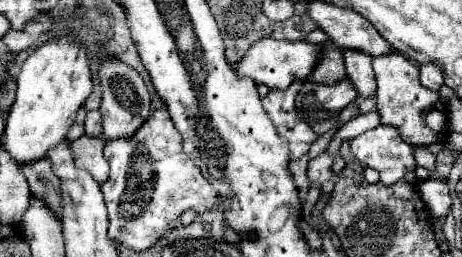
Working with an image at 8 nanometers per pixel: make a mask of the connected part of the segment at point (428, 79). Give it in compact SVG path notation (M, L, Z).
M422 64L420 66L420 82L422 82L422 86L426 86L430 90L440 90L440 86L444 84L444 78L434 64Z

